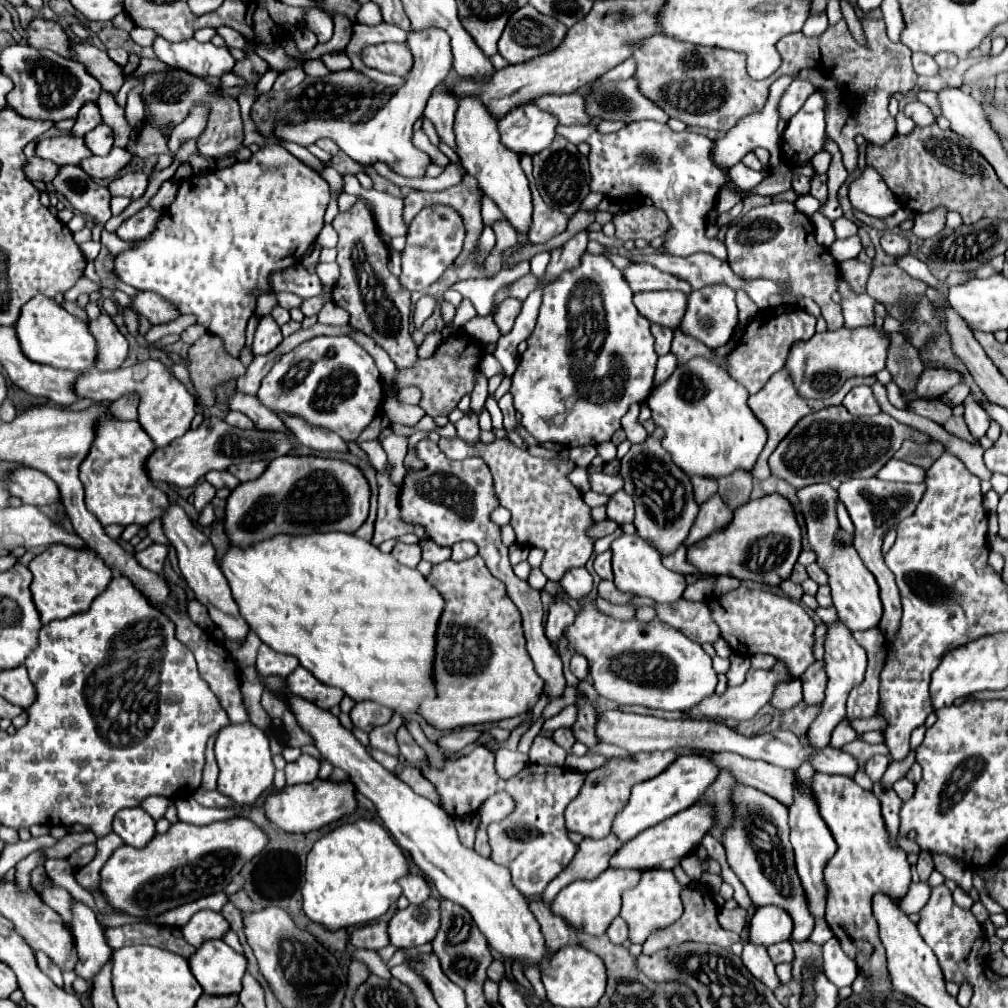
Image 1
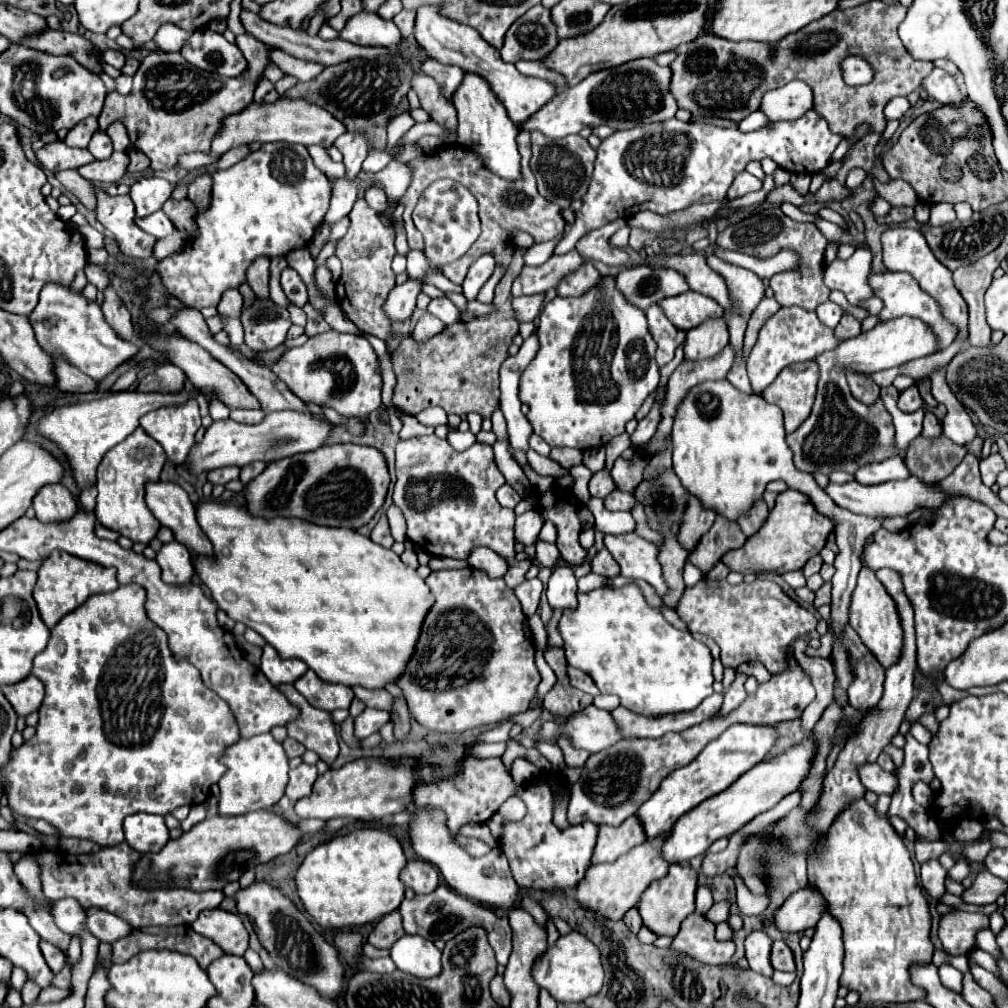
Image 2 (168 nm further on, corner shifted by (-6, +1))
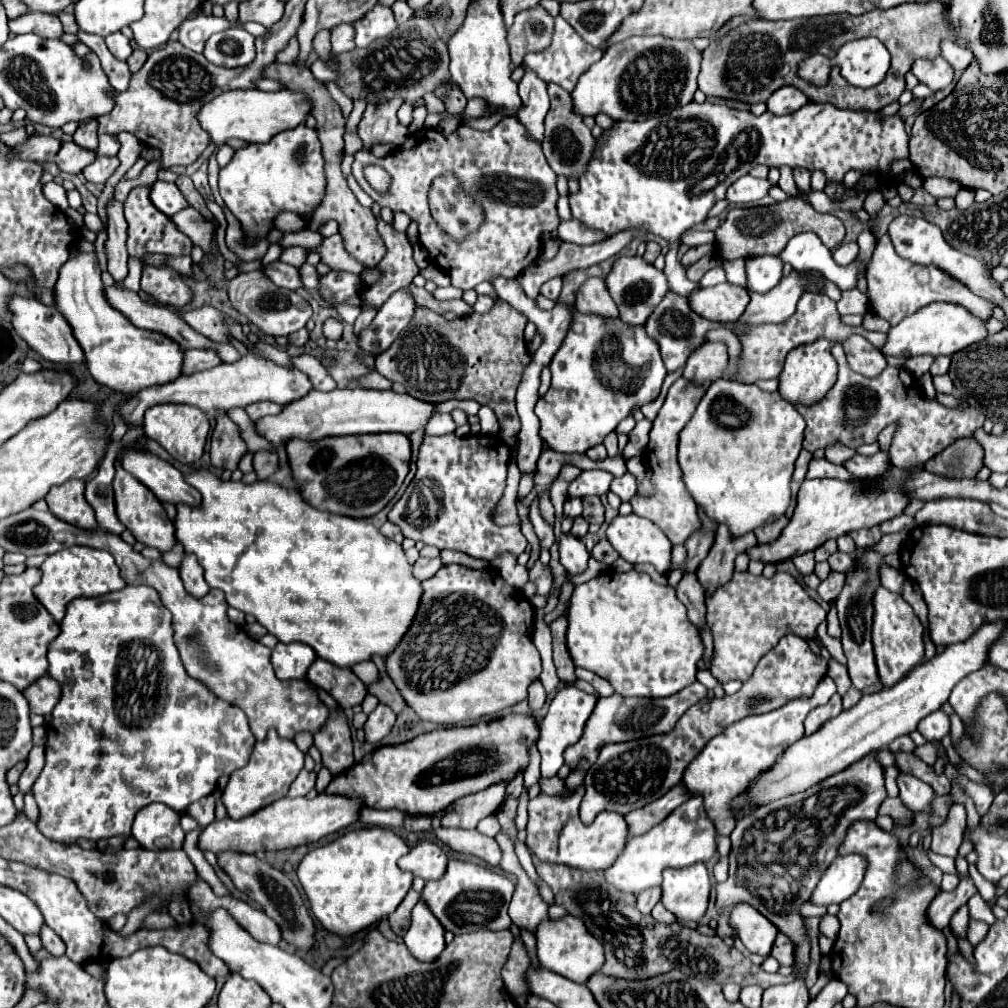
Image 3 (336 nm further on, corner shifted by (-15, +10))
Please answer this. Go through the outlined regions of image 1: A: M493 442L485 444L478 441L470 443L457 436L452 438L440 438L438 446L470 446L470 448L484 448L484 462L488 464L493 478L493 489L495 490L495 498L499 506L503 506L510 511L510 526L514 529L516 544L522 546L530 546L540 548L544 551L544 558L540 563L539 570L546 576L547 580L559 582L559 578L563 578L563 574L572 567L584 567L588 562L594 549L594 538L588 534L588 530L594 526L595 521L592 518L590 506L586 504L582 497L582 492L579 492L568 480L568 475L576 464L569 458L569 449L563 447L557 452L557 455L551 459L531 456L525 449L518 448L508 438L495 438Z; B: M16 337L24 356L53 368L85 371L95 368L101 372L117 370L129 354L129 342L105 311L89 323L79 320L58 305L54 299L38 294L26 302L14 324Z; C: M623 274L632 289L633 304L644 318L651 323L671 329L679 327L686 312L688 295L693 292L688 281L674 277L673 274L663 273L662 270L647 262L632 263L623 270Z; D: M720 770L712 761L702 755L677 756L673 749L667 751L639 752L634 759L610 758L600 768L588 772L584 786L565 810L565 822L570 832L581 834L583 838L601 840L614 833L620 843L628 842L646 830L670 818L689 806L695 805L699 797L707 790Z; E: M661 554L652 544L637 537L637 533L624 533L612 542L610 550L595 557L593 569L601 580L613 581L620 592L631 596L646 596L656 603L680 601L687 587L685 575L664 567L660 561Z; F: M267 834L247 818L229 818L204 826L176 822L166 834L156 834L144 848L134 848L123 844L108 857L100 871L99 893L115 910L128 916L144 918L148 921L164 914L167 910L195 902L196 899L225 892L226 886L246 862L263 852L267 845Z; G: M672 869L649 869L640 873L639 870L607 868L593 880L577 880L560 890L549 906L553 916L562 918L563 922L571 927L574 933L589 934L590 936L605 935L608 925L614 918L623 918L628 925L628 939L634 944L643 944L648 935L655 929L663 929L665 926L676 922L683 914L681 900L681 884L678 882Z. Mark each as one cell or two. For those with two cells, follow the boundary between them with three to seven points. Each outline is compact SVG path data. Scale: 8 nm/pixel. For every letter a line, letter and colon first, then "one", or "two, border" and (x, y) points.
A: one
B: two, border (89, 323), (88, 329), (95, 342), (93, 366)
C: two, border (633, 293), (644, 290), (678, 290), (687, 295)
D: two, border (677, 756), (659, 773), (631, 788), (626, 803), (611, 821), (611, 832)
E: two, border (611, 549), (611, 565), (613, 580)
F: one
G: two, border (641, 873), (637, 884), (621, 895), (619, 916)

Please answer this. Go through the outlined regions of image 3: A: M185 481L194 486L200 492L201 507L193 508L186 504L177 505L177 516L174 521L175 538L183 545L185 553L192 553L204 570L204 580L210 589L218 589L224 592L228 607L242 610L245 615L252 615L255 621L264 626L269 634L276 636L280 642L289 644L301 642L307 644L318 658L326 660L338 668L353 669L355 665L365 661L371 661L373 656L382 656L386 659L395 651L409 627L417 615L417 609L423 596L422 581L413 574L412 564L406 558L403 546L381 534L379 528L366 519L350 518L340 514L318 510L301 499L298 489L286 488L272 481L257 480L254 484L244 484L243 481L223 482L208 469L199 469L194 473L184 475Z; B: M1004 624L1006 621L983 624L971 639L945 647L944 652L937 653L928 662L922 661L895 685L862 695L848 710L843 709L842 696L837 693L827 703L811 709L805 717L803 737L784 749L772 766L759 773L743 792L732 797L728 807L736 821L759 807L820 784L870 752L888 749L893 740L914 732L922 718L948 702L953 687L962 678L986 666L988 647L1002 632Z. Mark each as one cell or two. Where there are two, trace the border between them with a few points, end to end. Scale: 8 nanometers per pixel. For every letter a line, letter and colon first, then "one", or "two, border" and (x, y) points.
A: one
B: two, border (843, 710), (827, 719), (814, 731), (804, 735)

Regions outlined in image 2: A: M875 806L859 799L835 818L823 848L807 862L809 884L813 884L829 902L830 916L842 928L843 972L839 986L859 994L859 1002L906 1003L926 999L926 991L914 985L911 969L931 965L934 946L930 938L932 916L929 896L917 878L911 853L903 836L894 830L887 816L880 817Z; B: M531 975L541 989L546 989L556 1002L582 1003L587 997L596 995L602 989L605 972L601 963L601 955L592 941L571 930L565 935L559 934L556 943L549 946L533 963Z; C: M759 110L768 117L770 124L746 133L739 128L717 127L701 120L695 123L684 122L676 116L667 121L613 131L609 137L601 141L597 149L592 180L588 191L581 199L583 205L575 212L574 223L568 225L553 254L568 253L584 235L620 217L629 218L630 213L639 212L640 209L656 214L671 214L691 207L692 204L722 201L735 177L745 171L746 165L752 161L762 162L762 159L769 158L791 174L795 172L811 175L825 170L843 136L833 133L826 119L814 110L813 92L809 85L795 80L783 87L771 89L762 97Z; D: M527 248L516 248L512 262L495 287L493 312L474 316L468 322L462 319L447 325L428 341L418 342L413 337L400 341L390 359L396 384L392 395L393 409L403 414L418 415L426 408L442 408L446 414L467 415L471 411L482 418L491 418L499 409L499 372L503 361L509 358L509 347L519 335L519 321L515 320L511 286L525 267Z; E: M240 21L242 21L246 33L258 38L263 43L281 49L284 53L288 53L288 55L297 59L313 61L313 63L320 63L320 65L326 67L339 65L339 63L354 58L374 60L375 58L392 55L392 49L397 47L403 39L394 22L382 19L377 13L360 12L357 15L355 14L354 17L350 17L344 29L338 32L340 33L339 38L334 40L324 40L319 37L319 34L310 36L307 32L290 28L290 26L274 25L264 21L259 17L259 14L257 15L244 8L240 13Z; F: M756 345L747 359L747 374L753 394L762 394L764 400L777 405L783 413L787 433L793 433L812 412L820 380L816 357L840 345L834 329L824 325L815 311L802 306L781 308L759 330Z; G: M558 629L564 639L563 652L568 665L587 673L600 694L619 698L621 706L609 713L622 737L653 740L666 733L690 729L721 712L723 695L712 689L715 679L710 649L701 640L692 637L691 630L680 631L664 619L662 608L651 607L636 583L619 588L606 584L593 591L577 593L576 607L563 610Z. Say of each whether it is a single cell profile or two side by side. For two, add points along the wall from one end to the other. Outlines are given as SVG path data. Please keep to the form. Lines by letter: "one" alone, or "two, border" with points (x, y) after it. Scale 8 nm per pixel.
A: one
B: one
C: two, border (812, 108), (797, 118), (772, 121), (770, 123)
D: one
E: two, border (339, 38), (344, 38), (362, 46), (381, 46), (391, 49)
F: two, border (814, 360), (809, 359), (789, 364), (760, 393)
G: two, border (715, 692), (694, 708), (674, 714), (647, 715), (621, 706)

